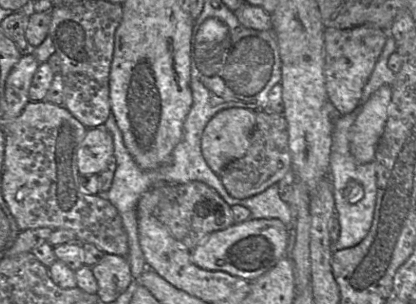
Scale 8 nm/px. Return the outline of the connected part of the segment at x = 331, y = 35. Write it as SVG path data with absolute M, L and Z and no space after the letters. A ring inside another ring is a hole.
M370 25L324 29L324 75L328 98L339 115L353 112L386 42L384 30Z

